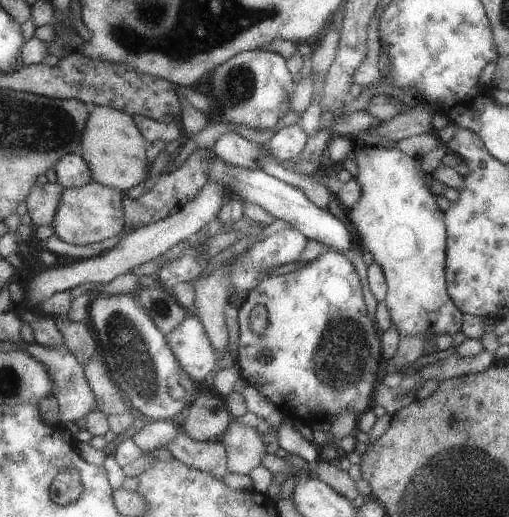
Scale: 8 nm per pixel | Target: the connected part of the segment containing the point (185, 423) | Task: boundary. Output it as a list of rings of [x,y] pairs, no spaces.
[[[202,394],[186,409],[178,423],[190,438],[210,442],[220,439],[232,420],[225,401],[220,396]]]

